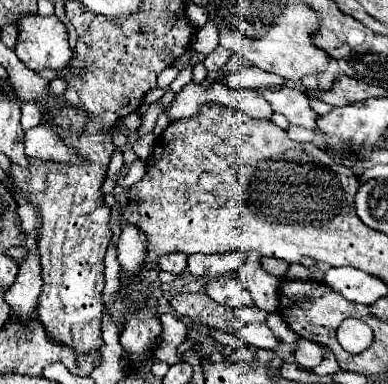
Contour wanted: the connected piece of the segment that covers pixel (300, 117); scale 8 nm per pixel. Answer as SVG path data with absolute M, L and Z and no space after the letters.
M282 87L280 91L270 91L270 89L260 89L258 91L262 97L268 97L272 109L276 113L282 113L288 117L290 125L300 125L306 129L312 129L316 133L314 137L314 145L316 147L324 147L324 137L320 137L320 133L316 131L316 113L310 109L308 105L308 95L298 91L298 89L290 89L290 87Z

